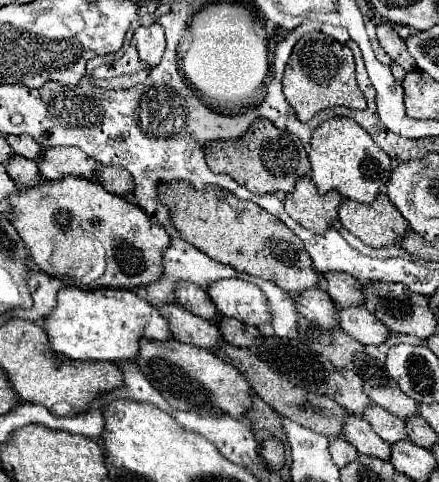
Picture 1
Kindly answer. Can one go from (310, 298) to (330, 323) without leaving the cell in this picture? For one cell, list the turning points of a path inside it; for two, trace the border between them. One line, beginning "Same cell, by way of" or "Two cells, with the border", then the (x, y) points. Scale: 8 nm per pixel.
Same cell, by way of (321, 311)

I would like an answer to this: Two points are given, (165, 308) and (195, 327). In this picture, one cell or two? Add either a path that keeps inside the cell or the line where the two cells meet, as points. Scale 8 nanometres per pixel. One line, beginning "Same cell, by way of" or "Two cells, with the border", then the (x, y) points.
Same cell, by way of (178, 314)

